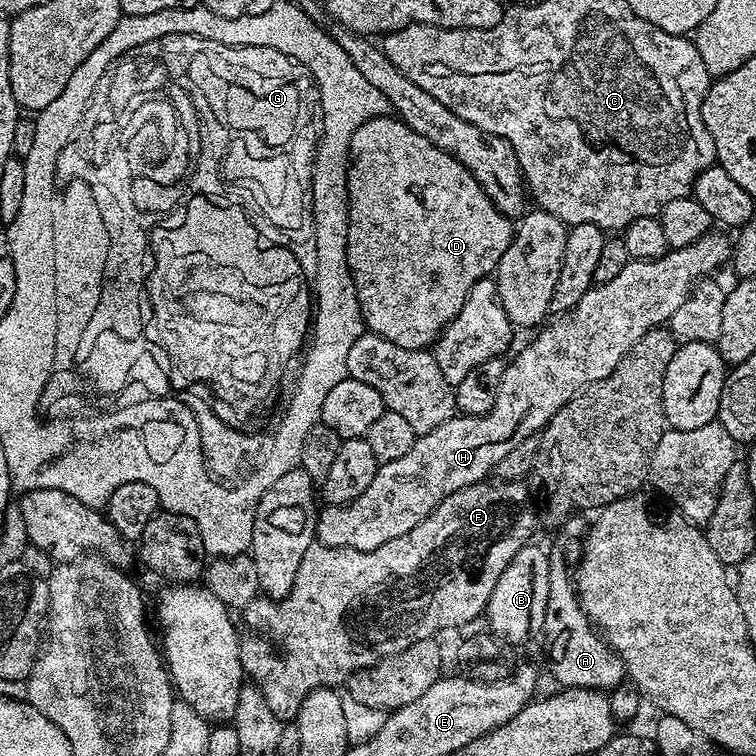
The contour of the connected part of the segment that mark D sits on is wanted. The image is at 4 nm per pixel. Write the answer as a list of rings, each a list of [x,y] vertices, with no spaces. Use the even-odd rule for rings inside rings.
[[[392,114],[375,116],[354,132],[350,163],[348,165],[348,265],[354,278],[356,297],[360,303],[360,313],[364,315],[367,331],[394,342],[394,346],[403,348],[427,349],[435,345],[444,327],[462,310],[470,290],[478,281],[491,277],[498,265],[502,254],[512,244],[514,224],[509,217],[503,216],[490,202],[490,198],[482,190],[482,186],[469,174],[462,165],[450,154],[446,154],[438,146],[434,146],[422,134],[405,124],[403,120]]]

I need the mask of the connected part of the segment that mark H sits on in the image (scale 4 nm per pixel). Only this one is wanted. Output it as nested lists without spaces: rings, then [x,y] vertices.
[[[713,230],[707,236],[700,238],[698,242],[694,242],[685,248],[673,248],[658,260],[629,259],[626,270],[622,270],[622,274],[618,274],[618,278],[610,278],[610,282],[606,282],[605,284],[596,284],[586,294],[582,294],[582,302],[578,302],[576,307],[571,308],[568,312],[559,313],[555,317],[556,321],[553,319],[547,326],[541,327],[535,333],[537,336],[513,360],[509,359],[507,361],[508,369],[506,370],[506,374],[502,374],[502,387],[498,389],[498,402],[494,402],[494,410],[490,410],[481,416],[457,414],[450,417],[446,422],[442,422],[442,426],[417,435],[412,448],[407,450],[406,454],[402,455],[402,458],[397,458],[394,461],[386,461],[377,467],[374,474],[374,482],[370,482],[370,486],[366,486],[366,490],[362,490],[362,494],[358,494],[356,500],[351,500],[348,504],[324,504],[319,509],[316,518],[316,540],[331,548],[353,548],[359,552],[378,550],[378,546],[382,546],[394,538],[402,538],[402,534],[414,530],[414,526],[418,526],[418,522],[422,522],[441,502],[446,498],[450,498],[450,494],[454,494],[463,488],[469,488],[472,484],[481,483],[487,477],[484,475],[487,472],[489,475],[495,469],[496,464],[502,462],[502,458],[506,458],[506,454],[510,454],[510,450],[514,450],[514,446],[518,446],[518,442],[522,442],[528,436],[537,435],[537,433],[543,430],[550,422],[550,418],[554,418],[554,414],[558,414],[558,410],[562,410],[562,406],[566,406],[566,402],[570,402],[570,398],[577,396],[586,385],[606,378],[606,374],[610,374],[614,370],[614,366],[618,366],[618,362],[622,362],[622,358],[630,350],[630,346],[634,346],[634,342],[638,342],[638,338],[642,338],[642,334],[646,334],[654,327],[667,325],[668,320],[674,314],[674,310],[678,310],[678,306],[682,306],[682,302],[686,302],[686,298],[692,293],[693,288],[701,280],[711,277],[713,275],[712,271],[715,268],[720,268],[723,264],[727,265],[729,263],[734,244],[731,239],[727,240],[723,236],[723,234],[725,235],[723,231],[720,231],[721,233],[719,231]]]

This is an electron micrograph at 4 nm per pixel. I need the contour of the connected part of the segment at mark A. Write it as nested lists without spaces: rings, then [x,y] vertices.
[[[562,549],[548,552],[550,594],[546,598],[546,614],[542,636],[548,639],[548,656],[552,659],[552,676],[564,688],[594,688],[611,690],[625,683],[624,663],[618,653],[600,635],[576,595],[576,586],[568,556]]]

